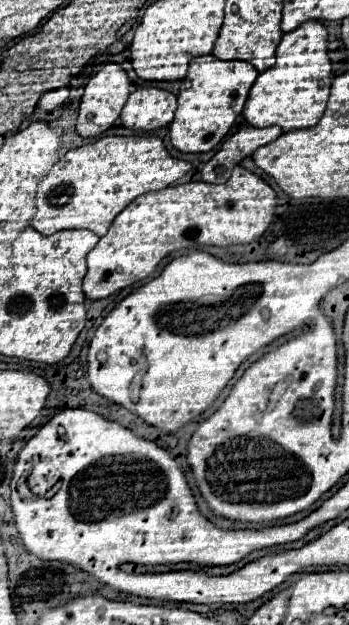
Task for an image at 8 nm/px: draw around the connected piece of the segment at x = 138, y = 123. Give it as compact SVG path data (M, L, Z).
M137 86L123 106L121 122L129 130L149 132L169 126L175 110L177 98L171 92L153 86Z

